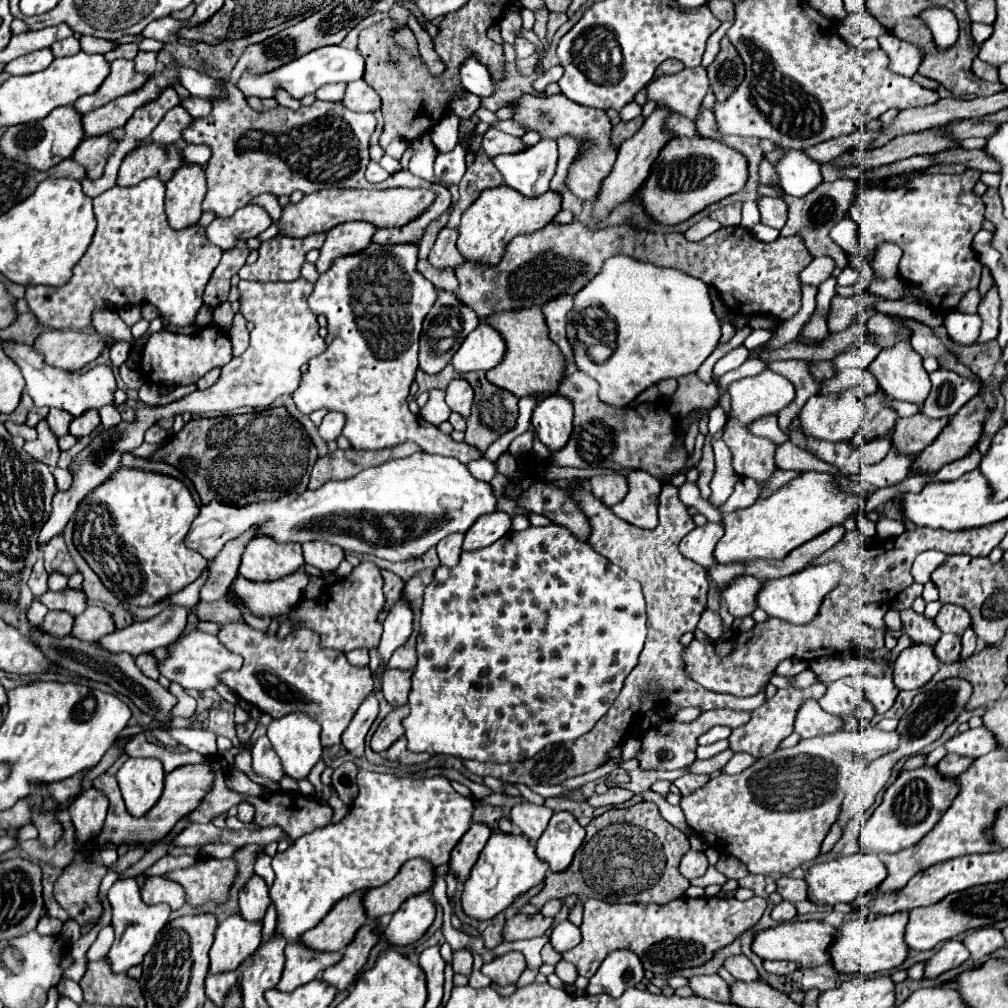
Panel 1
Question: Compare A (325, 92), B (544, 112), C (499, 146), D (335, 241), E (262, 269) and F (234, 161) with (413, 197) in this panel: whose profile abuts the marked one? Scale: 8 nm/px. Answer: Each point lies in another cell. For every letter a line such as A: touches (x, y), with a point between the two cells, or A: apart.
A: apart
B: apart
C: apart
D: touches (351, 221)
E: touches (301, 237)
F: touches (326, 188)

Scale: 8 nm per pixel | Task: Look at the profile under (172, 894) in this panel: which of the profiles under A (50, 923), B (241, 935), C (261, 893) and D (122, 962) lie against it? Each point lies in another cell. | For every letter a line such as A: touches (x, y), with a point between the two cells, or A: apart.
A: apart
B: apart
C: apart
D: touches (155, 903)

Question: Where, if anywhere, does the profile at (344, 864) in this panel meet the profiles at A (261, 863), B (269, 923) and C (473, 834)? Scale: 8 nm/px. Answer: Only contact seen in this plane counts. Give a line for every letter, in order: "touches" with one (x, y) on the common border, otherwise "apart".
A: touches (272, 871)
B: touches (276, 912)
C: touches (459, 841)

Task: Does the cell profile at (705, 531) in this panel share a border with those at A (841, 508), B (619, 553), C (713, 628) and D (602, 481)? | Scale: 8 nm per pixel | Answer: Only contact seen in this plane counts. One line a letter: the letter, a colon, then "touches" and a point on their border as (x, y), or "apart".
A: touches (717, 543)
B: touches (685, 555)
C: apart
D: apart

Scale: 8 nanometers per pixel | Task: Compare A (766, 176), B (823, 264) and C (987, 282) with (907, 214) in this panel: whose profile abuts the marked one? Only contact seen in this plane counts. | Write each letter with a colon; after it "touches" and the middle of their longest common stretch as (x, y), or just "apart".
A: apart
B: apart
C: touches (980, 276)

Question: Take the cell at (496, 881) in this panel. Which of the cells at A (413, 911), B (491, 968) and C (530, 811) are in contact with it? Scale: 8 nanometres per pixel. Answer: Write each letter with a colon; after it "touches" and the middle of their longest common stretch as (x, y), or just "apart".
A: apart
B: apart
C: touches (527, 837)

